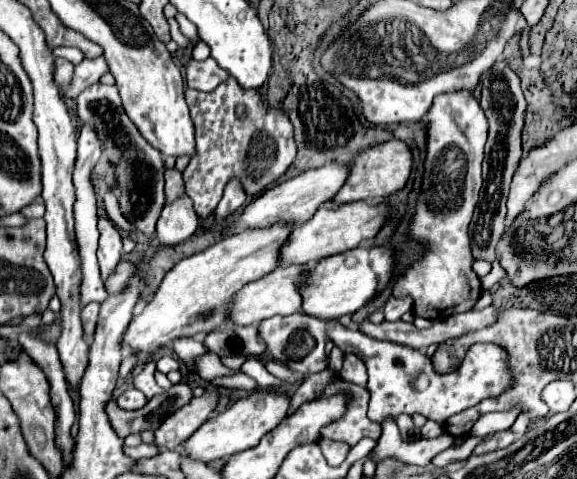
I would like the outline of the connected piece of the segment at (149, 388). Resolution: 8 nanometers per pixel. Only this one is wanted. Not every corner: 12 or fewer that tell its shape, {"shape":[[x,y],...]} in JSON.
{"shape":[[147,359],[133,385],[147,397],[163,393],[155,383],[155,359]]}

